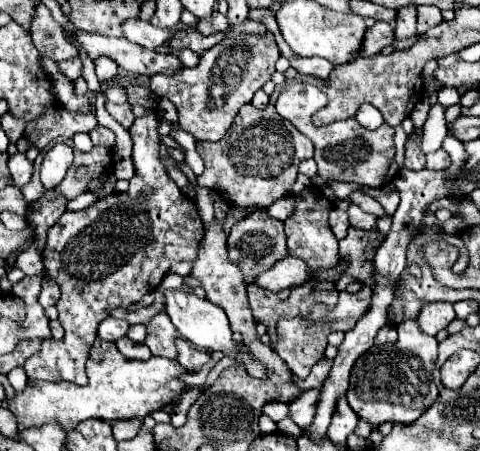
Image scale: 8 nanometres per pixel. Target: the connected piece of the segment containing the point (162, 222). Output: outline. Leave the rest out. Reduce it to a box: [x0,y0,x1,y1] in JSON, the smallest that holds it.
[23,112,205,386]

